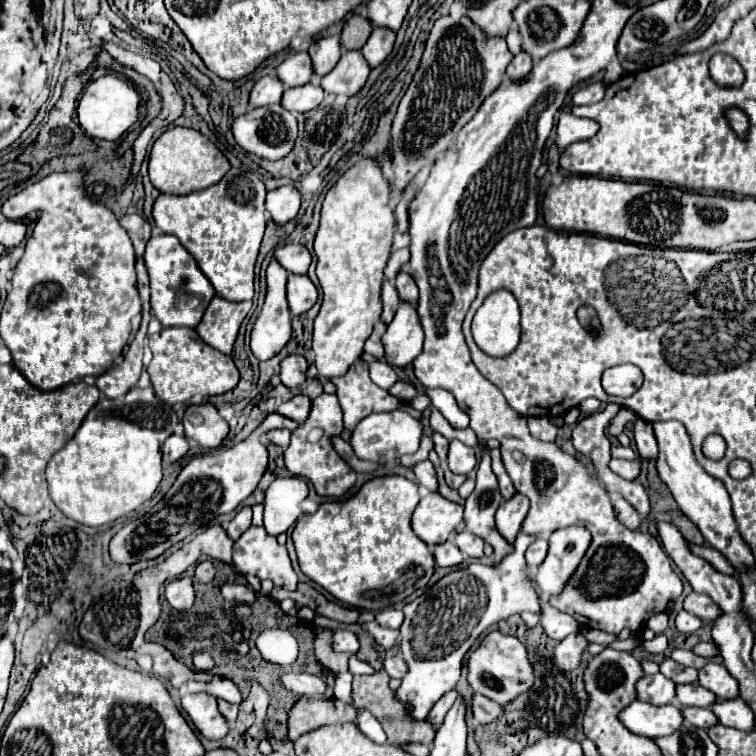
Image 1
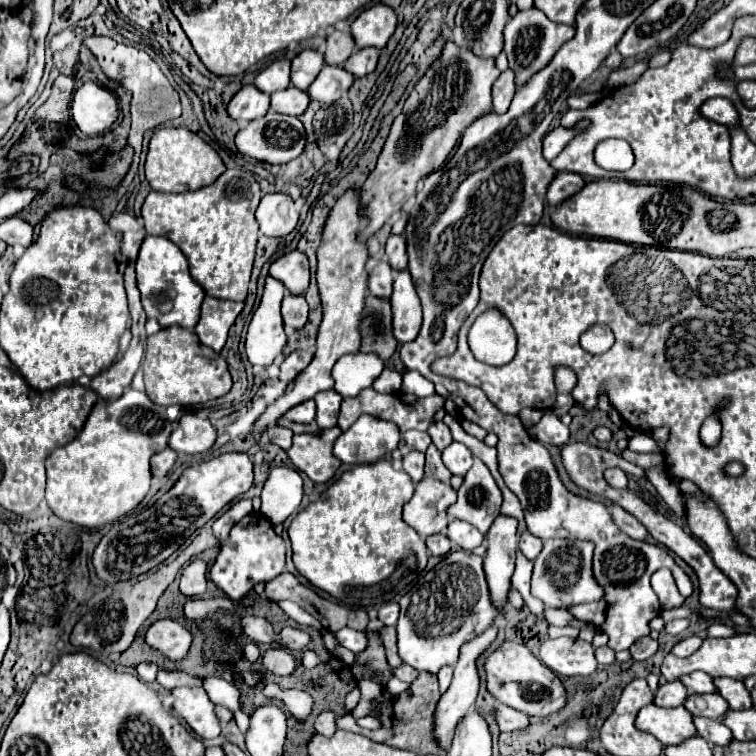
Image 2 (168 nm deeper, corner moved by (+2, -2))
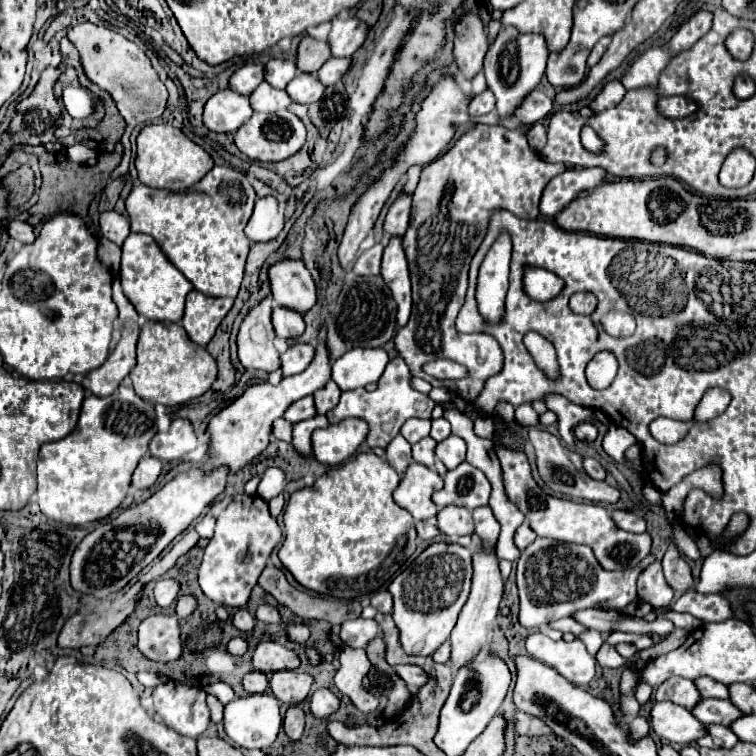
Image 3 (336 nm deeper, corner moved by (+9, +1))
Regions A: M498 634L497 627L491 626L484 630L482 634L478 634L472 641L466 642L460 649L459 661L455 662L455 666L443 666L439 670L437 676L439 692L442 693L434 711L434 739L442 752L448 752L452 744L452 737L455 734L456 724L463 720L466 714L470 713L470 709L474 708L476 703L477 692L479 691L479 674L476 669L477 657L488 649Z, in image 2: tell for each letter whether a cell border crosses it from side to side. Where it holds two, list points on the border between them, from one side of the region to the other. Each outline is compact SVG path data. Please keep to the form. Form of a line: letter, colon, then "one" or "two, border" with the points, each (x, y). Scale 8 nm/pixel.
A: two, border (454, 666), (451, 682), (448, 689), (442, 694)

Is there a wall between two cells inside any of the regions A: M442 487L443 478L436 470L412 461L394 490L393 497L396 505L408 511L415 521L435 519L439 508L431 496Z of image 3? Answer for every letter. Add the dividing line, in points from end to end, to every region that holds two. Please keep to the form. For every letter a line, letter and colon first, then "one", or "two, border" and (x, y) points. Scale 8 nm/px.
A: one

